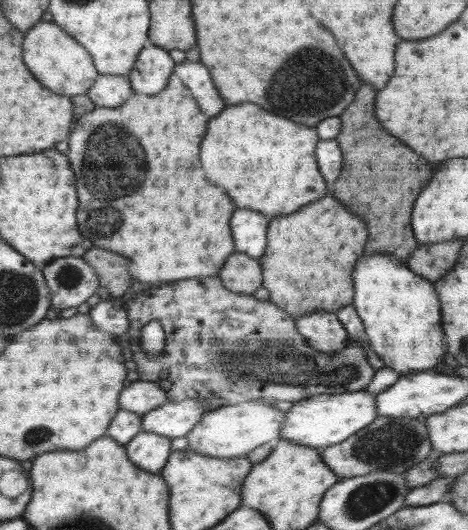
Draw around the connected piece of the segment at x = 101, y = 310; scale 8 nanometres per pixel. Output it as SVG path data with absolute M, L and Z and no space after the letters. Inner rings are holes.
M112 298L102 301L91 307L89 313L92 322L98 325L102 331L114 334L122 334L130 329L128 312L122 298Z

